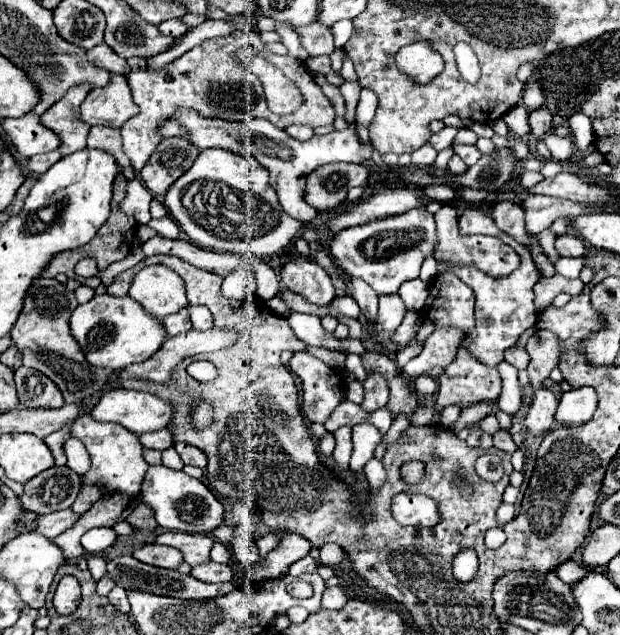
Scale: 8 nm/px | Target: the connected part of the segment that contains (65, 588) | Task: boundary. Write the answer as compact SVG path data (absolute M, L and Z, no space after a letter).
M65 576L61 578L57 590L55 590L55 598L53 598L53 606L57 610L57 614L71 614L77 610L77 606L81 604L81 588L79 582L73 576Z

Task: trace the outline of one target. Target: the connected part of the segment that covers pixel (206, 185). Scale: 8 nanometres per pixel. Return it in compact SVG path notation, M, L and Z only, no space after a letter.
M221 148L201 150L193 168L165 194L165 206L197 246L217 252L253 254L257 258L277 254L305 226L281 210L277 194L269 186L269 174L257 160Z

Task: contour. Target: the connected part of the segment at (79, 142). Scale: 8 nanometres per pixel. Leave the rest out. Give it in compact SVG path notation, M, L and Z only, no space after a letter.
M71 86L69 94L65 94L61 102L55 102L45 114L41 114L41 124L59 134L61 138L59 152L63 156L85 148L85 140L91 126L81 122L79 106L89 92L91 86Z

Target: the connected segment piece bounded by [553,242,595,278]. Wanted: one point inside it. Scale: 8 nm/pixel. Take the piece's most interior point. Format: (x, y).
(570, 267)

